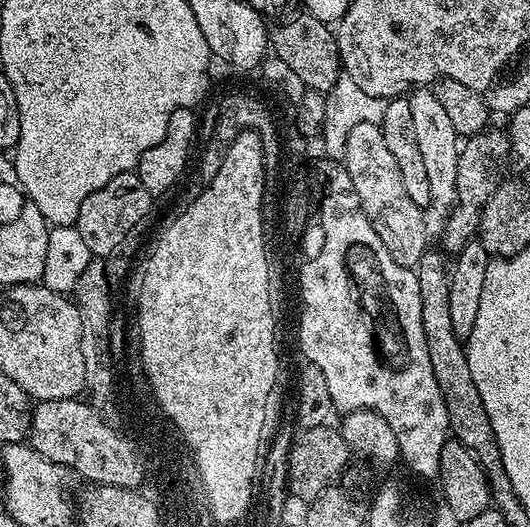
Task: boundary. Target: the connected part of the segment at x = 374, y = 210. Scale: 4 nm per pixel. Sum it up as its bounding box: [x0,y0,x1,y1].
[343,124,431,268]

